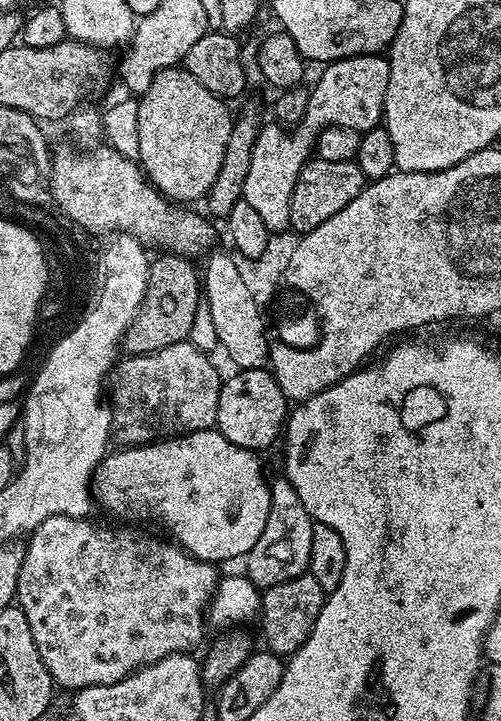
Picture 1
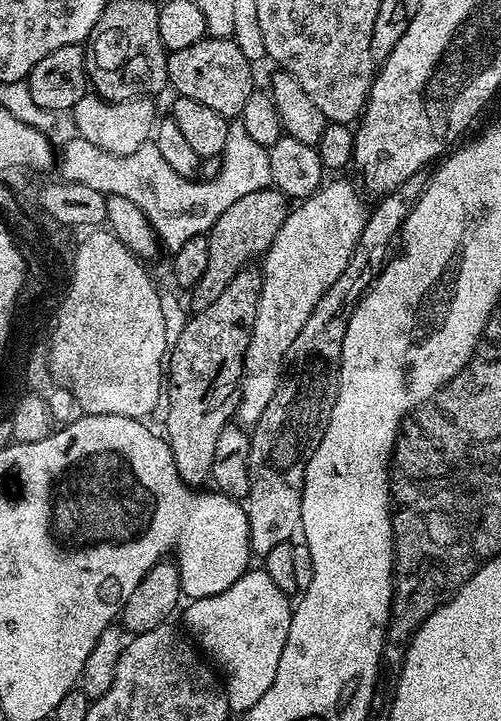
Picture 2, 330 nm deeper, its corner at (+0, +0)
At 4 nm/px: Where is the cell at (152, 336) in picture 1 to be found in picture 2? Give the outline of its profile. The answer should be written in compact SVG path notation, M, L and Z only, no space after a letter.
M275 186L254 190L254 194L238 198L234 206L226 209L226 214L222 214L222 218L214 222L212 231L207 233L210 263L206 265L206 274L202 274L202 278L190 290L193 309L199 310L210 306L210 302L218 302L218 294L230 286L240 269L251 265L255 256L256 259L263 257L274 242L278 230L282 230L282 222L288 217L289 211L289 197Z

